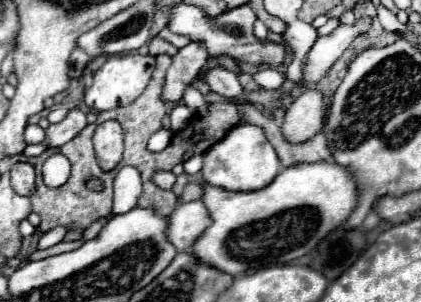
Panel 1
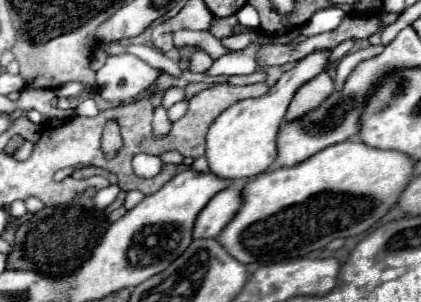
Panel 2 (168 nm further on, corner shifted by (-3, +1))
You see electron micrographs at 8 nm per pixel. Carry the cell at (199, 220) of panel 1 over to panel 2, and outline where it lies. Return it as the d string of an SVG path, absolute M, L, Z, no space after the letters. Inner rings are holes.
M226 188L216 194L196 216L192 238L216 238L240 208L240 190Z

